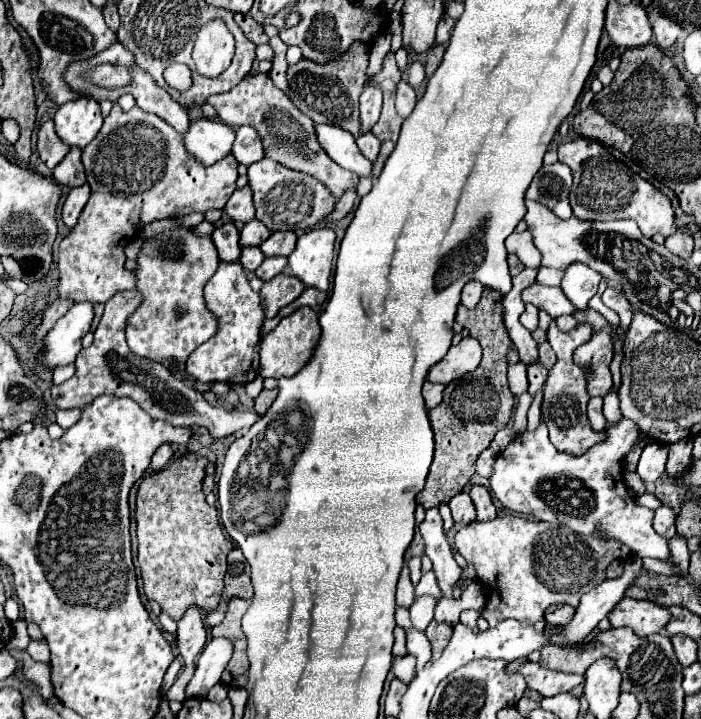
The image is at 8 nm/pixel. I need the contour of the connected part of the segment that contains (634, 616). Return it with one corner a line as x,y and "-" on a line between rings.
623,598
609,614
611,626
627,626
637,636
651,636
657,634
661,628
667,626
671,612
655,602
649,600
635,600

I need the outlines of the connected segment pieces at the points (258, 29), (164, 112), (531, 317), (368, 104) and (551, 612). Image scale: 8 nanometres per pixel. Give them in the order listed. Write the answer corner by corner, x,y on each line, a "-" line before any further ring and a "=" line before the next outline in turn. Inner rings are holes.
235,14
235,22
239,24
239,28
245,32
245,36
249,40
253,40
255,44
263,44
263,42
269,42
269,36
265,34
263,26
257,24
249,14
=
143,70
133,72
133,84
127,88
121,88
123,94
133,94
137,100
137,106
163,118
167,124
171,124
177,132
185,132
189,124
189,112
187,108
179,106
163,88
159,88
151,76
=
527,304
525,306
525,312
521,314
521,324
533,332
537,328
537,322
539,322
539,308
535,308
533,304
=
365,86
361,94
361,106
359,106
359,120
361,120
361,134
371,132
375,122
379,120
381,114
381,92
375,86
=
553,604
551,608
547,608
545,612
545,622
549,624
557,624
557,626
565,626
571,622
575,614
575,608
567,606
567,604

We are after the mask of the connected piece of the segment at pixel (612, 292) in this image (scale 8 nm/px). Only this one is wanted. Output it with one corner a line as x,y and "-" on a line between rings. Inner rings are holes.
607,288
607,290
603,292
603,302
605,302
605,306
609,306
613,312
619,314
621,326
629,330
631,320
633,320
633,306
631,306
629,300
623,296
623,292
619,292
619,290
615,290
615,288

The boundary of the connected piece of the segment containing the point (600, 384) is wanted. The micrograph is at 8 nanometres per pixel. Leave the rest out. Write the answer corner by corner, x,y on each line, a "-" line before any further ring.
587,308
571,316
559,316
555,324
559,330
571,330
577,324
593,326
591,340
587,340
575,350
573,362
587,372
589,396
605,396
611,388
609,364
613,360
613,348
611,348
611,338
609,338
609,328
607,328
605,318
597,310

